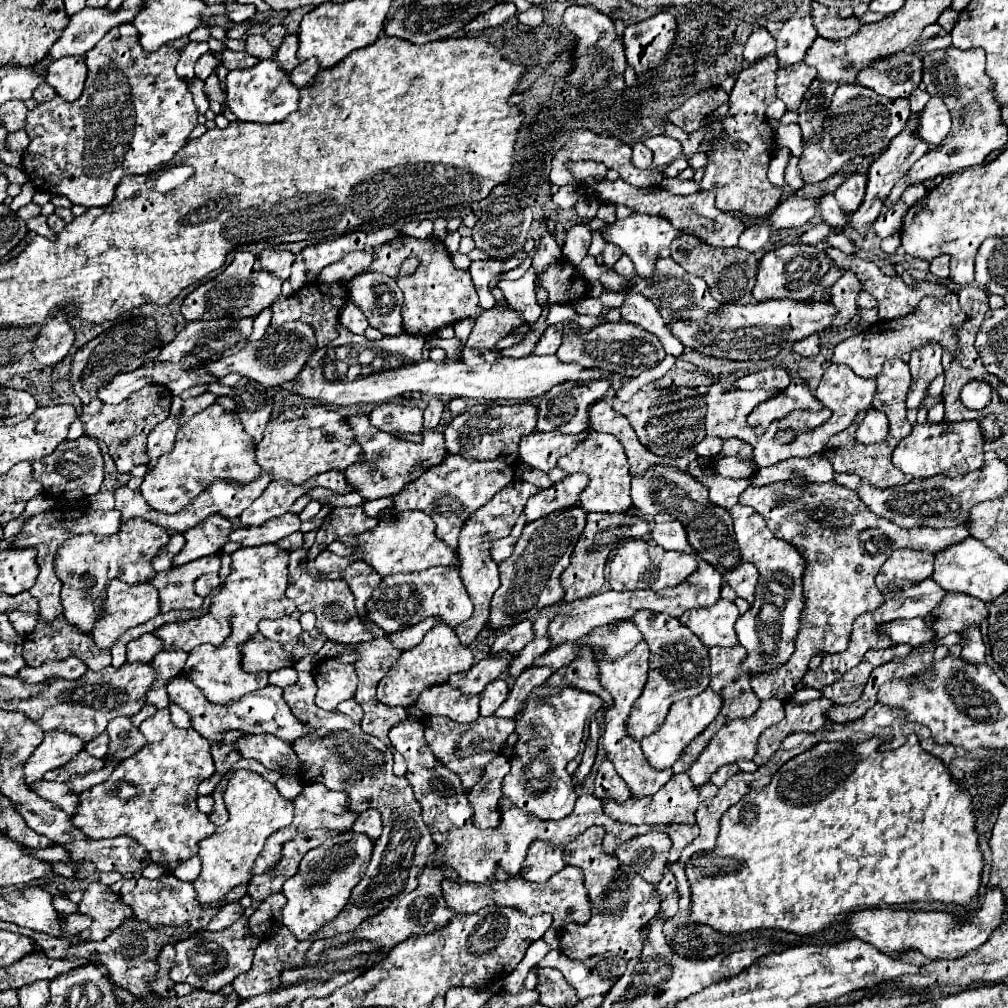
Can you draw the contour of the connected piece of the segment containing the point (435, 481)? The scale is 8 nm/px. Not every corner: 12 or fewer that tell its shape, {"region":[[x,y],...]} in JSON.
{"region":[[448,456],[394,496],[456,550],[468,516],[514,480],[514,460]]}

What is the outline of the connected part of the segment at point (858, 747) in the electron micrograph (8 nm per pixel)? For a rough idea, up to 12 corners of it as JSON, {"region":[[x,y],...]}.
{"region":[[916,734],[820,742],[686,862],[690,920],[812,936],[974,908],[968,792]]}

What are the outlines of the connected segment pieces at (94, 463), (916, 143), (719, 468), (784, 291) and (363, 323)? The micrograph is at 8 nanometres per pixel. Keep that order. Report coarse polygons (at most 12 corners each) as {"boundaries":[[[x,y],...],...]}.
{"boundaries":[[[94,438],[64,440],[32,464],[50,496],[96,494],[104,458]],[[920,112],[870,164],[852,226],[872,228],[882,200],[930,144],[916,136]],[[718,458],[714,472],[749,479],[752,468],[738,458]],[[812,244],[760,260],[752,296],[810,300],[830,260]],[[352,302],[344,304],[340,322],[354,334],[368,328],[364,312]]]}

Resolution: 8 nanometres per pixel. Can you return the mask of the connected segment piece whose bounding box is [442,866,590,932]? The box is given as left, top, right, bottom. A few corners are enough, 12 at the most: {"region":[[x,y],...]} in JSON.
{"region":[[564,866],[532,884],[460,884],[444,880],[448,906],[472,914],[510,906],[526,916],[548,912],[558,932],[590,918],[582,872]]}

